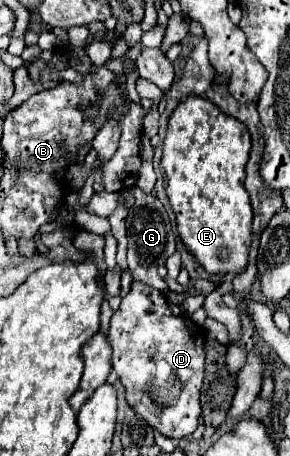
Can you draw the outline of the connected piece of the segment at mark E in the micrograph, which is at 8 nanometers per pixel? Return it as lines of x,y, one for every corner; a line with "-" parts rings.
190,96
178,104
168,120
168,134
164,140
162,172
166,176
166,194
176,214
178,236
188,252
208,274
232,274
238,276
248,266
248,252
252,244
252,206
244,188
244,166
250,154
250,132
242,122
222,114
210,100

